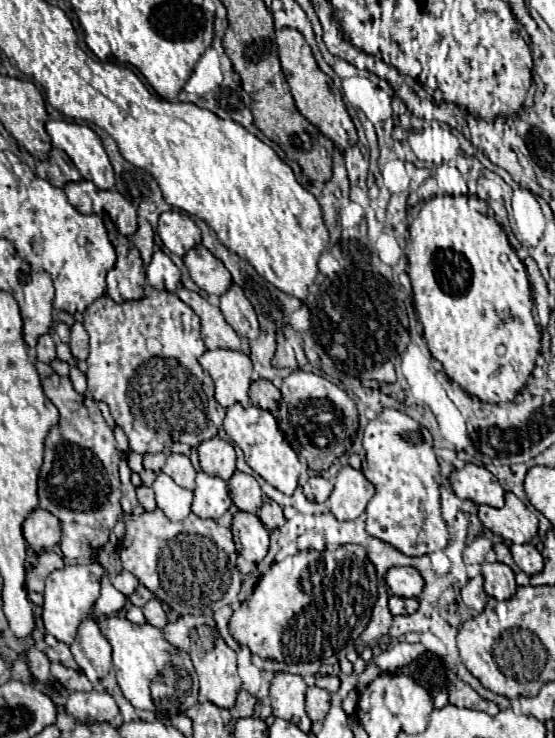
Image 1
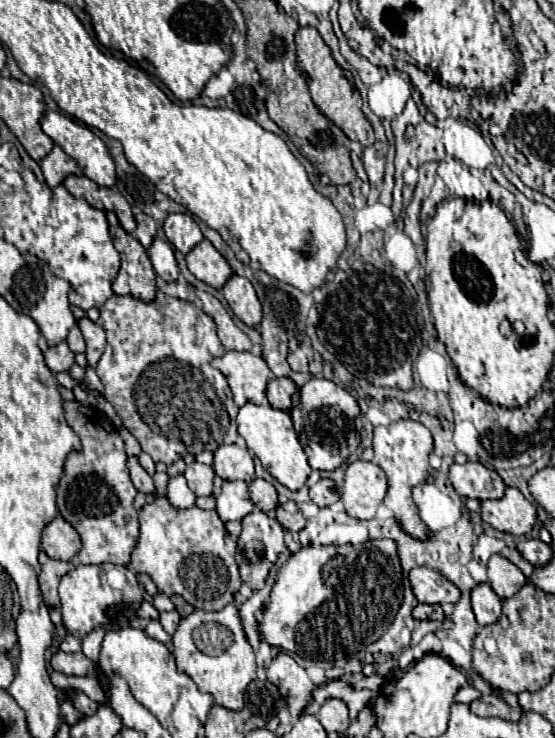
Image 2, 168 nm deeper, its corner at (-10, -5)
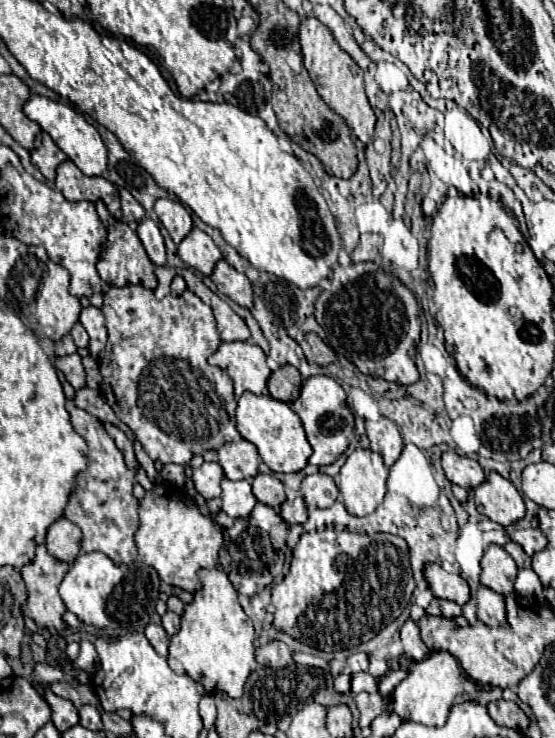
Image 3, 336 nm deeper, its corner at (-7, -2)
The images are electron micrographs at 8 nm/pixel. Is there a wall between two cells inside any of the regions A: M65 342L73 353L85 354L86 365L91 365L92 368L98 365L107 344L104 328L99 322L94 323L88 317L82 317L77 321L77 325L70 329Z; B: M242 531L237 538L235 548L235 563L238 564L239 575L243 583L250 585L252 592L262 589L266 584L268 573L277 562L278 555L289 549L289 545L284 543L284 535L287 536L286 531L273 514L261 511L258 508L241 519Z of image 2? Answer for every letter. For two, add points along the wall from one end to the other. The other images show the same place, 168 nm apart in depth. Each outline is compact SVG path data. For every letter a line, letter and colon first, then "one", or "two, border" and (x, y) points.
A: two, border (76, 326), (80, 329), (83, 336), (85, 353)
B: one

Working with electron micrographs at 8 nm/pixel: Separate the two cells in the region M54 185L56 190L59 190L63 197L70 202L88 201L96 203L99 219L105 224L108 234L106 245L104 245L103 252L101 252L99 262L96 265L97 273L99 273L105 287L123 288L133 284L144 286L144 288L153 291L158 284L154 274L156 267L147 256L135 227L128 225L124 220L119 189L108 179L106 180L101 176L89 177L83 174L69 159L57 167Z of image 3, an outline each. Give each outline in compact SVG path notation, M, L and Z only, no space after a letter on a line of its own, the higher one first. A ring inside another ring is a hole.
M67 159L57 167L54 185L66 200L91 203L103 201L113 217L124 220L119 189L101 176L83 174L71 160Z
M103 201L96 202L96 209L99 219L107 228L108 234L106 245L104 245L103 252L101 252L99 262L96 265L97 273L99 273L105 287L123 288L133 284L144 286L144 288L153 291L158 284L154 274L156 267L147 256L135 227L128 225L125 220L117 220L113 217Z

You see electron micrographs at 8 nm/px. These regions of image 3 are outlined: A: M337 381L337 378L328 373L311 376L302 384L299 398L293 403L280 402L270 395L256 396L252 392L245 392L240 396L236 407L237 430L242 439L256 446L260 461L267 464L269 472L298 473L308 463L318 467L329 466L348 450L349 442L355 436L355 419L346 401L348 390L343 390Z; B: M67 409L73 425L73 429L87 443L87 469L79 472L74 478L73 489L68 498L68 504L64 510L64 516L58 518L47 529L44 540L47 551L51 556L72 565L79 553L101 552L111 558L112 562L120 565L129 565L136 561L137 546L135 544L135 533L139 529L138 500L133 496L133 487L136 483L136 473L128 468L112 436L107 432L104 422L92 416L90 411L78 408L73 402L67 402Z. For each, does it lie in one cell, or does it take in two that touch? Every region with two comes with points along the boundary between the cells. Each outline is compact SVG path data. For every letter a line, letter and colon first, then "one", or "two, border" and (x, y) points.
A: two, border (290, 403), (290, 409), (300, 420), (311, 448), (308, 462)
B: two, border (63, 517), (72, 521), (81, 532), (80, 552)

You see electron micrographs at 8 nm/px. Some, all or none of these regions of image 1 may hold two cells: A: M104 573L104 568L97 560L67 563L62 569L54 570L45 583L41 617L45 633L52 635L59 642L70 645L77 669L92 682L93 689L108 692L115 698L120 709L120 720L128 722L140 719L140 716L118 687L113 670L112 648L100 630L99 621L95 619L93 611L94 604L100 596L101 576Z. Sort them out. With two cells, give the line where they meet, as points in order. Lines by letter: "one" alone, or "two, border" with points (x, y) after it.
A: two, border (92, 609), (84, 615), (84, 618), (77, 626), (70, 645)

